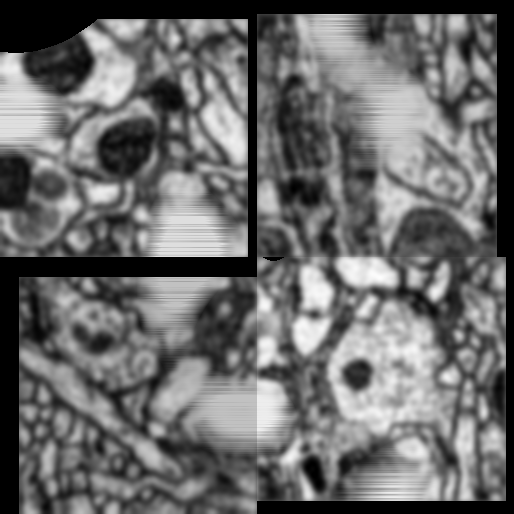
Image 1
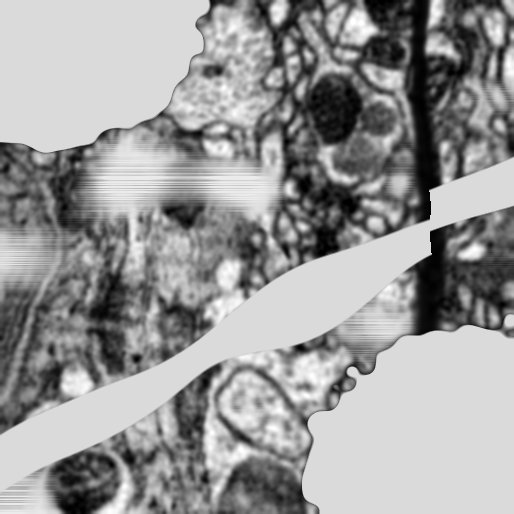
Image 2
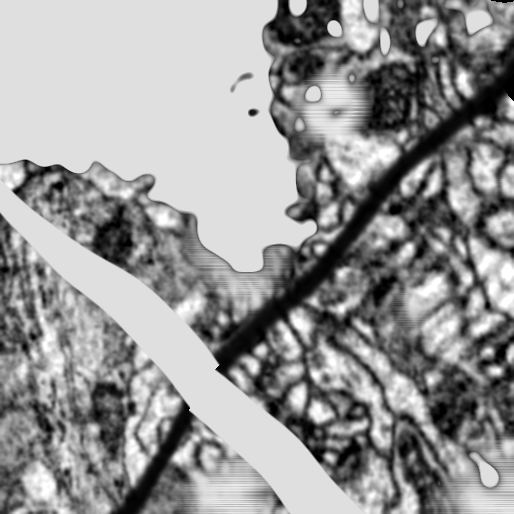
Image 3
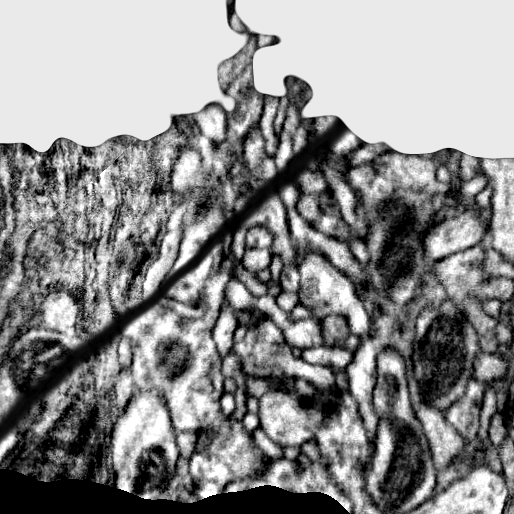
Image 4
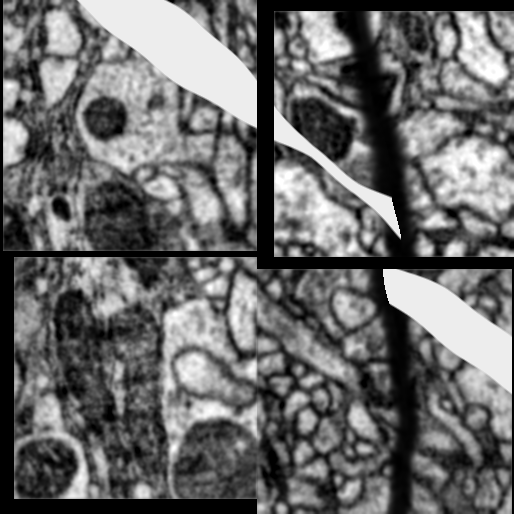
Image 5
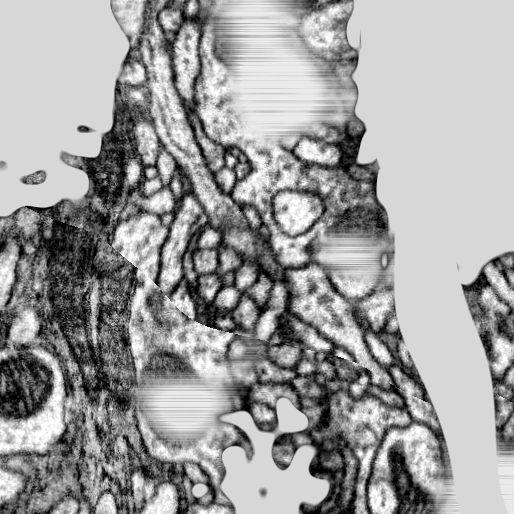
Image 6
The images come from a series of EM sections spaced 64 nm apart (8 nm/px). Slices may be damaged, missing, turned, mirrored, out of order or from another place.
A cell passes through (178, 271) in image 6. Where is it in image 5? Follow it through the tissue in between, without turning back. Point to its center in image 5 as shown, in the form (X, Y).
(248, 294)

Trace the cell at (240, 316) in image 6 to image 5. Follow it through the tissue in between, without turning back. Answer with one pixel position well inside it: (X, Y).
(322, 397)

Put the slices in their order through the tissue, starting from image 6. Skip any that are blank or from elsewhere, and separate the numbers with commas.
6, 5, 1, 2, 3, 4

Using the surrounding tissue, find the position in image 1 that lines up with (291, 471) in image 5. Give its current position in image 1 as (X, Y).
(55, 489)

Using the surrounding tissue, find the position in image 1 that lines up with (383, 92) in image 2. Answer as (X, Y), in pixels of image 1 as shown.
(52, 158)

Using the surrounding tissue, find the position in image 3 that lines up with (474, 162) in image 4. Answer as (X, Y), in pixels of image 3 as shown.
(443, 204)

